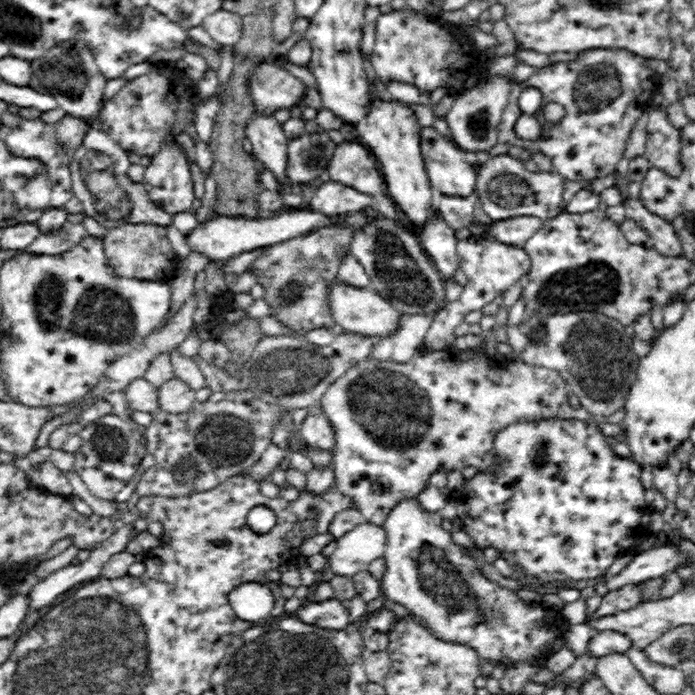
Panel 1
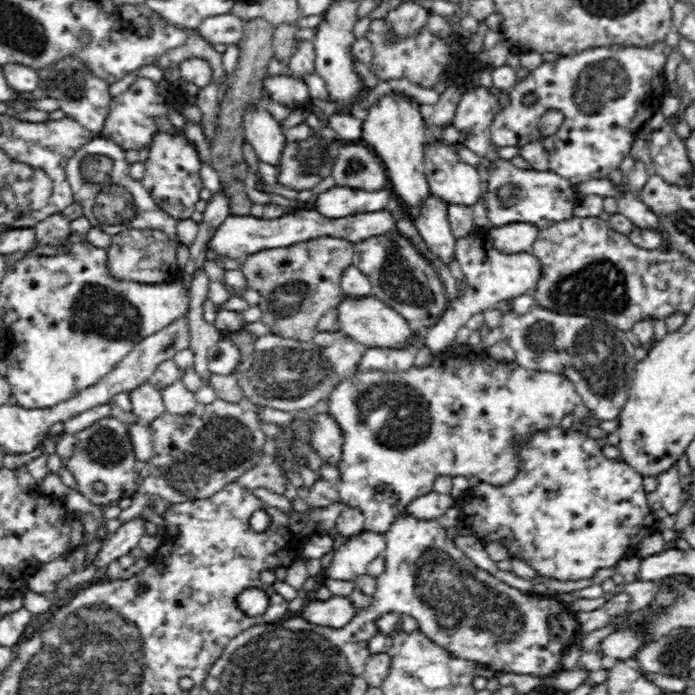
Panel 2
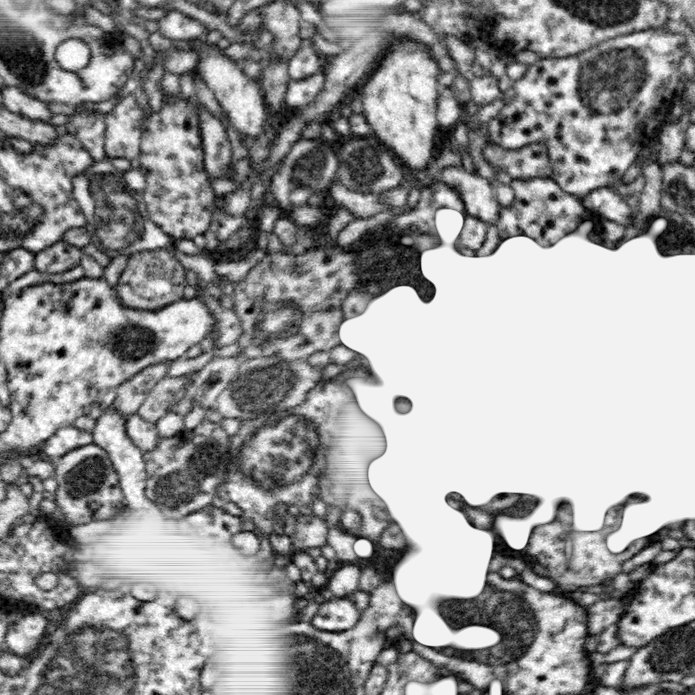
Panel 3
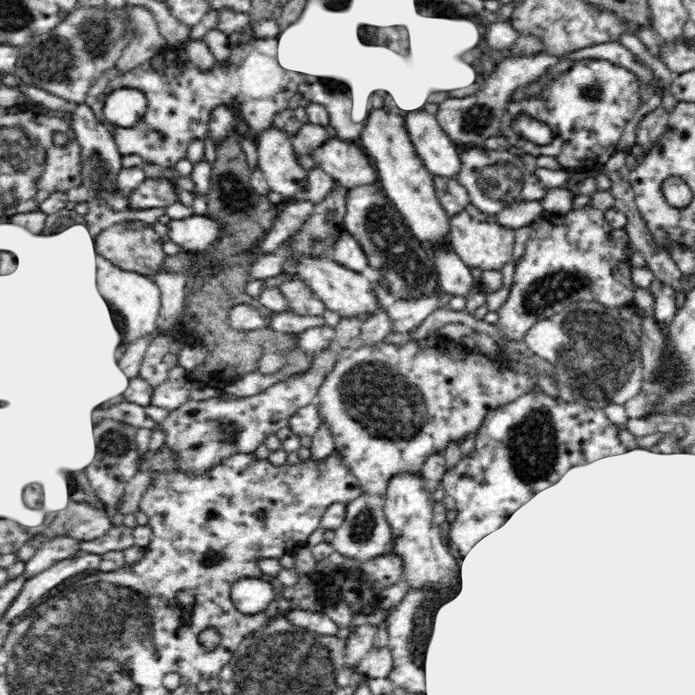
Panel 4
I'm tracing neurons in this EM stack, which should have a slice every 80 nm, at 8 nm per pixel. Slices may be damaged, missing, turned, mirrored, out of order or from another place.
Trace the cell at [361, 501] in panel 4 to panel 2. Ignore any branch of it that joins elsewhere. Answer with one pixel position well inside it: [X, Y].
[354, 555]

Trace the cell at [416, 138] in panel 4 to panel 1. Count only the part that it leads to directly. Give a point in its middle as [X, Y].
[449, 172]

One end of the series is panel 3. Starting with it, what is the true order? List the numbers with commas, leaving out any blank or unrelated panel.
3, 2, 1, 4

